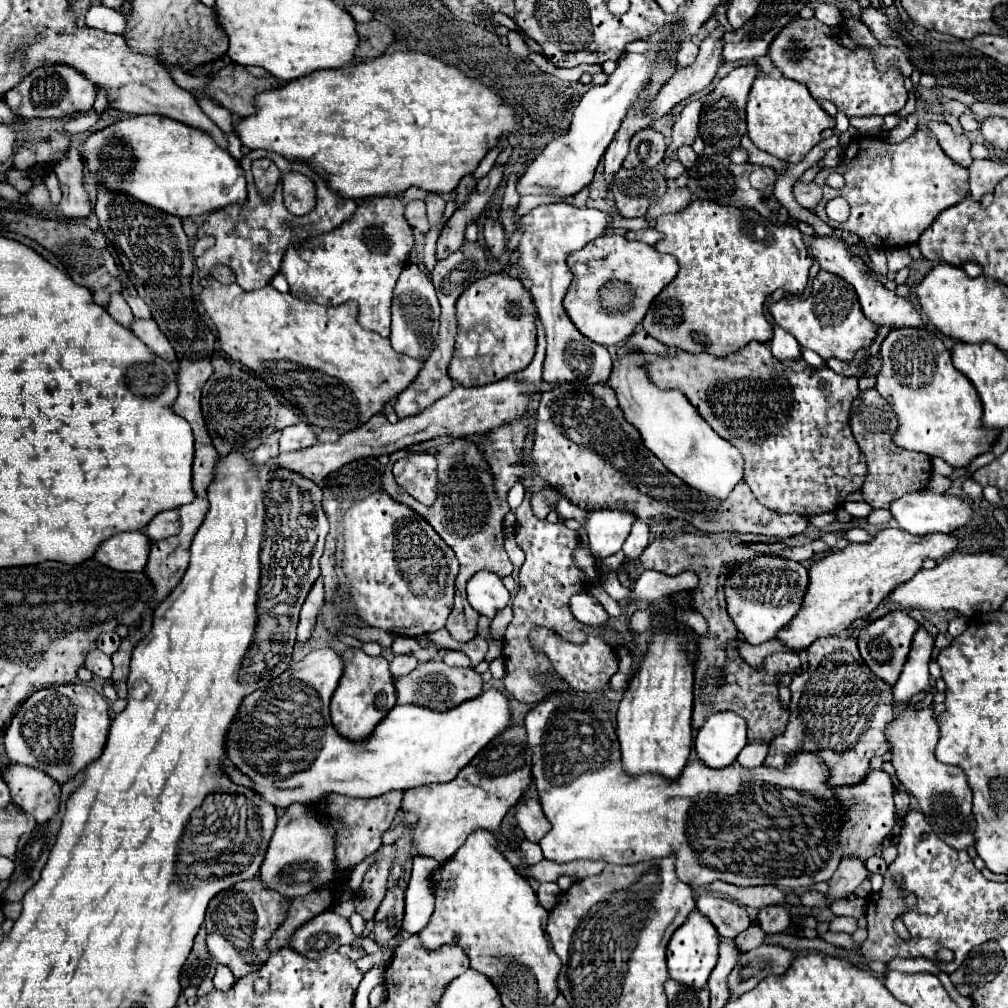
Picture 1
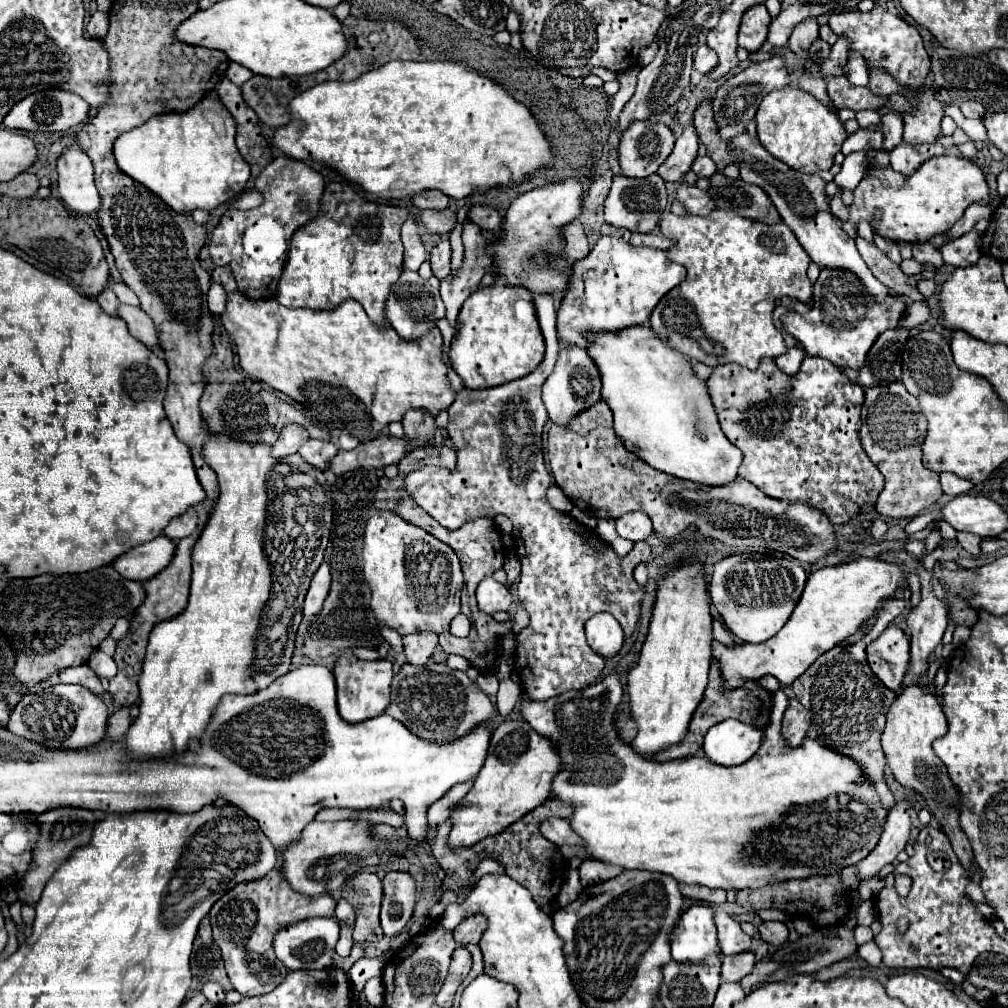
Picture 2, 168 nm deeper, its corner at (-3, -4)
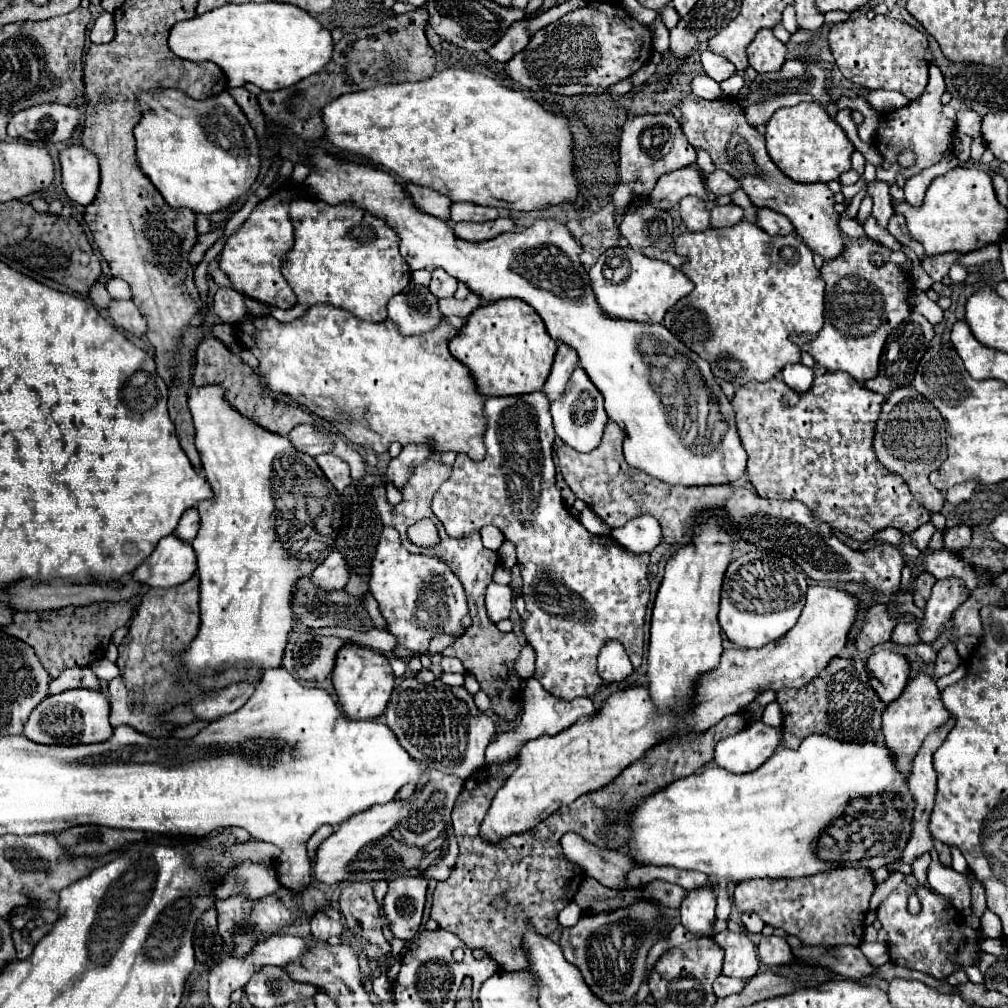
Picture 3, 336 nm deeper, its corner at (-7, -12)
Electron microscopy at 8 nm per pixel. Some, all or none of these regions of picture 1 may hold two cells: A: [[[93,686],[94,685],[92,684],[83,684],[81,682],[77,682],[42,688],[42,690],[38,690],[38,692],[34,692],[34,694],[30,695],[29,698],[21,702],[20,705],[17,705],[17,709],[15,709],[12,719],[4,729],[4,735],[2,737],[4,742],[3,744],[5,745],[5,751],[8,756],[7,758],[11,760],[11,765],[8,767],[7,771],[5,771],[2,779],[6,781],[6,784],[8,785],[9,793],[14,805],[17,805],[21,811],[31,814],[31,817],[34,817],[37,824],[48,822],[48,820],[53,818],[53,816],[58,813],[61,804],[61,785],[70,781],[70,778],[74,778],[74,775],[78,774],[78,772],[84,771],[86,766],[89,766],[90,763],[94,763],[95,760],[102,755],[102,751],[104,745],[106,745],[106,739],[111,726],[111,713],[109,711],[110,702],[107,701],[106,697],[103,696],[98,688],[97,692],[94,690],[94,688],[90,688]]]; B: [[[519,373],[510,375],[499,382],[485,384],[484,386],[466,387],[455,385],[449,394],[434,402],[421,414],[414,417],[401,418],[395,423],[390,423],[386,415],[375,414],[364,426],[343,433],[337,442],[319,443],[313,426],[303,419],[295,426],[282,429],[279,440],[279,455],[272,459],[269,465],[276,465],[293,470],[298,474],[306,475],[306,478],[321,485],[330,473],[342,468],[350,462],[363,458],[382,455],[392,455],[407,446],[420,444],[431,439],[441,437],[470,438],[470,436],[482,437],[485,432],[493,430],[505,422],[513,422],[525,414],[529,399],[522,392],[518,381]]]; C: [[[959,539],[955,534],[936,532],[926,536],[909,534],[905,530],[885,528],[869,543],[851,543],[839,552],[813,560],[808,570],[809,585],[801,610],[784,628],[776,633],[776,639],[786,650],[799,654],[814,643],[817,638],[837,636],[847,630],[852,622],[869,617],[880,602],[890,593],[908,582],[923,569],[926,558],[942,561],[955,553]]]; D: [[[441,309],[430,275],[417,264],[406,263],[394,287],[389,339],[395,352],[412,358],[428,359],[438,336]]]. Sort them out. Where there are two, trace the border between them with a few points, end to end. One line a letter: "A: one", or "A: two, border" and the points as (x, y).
A: two, border (11, 763), (29, 765), (44, 771), (60, 785)
B: two, border (319, 443), (293, 452), (281, 453)
C: one
D: one

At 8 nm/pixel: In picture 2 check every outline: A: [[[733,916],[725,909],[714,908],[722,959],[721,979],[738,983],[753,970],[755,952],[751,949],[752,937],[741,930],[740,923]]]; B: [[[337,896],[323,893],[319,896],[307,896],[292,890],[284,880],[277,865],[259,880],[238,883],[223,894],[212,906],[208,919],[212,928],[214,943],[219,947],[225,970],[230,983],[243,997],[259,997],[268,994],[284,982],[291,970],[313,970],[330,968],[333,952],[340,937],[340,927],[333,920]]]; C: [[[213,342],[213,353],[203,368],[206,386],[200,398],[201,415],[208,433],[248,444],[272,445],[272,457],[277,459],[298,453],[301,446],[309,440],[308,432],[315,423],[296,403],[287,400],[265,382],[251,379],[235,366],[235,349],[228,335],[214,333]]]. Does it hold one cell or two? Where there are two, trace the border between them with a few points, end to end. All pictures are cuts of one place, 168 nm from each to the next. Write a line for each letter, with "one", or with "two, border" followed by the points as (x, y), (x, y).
A: two, border (750, 949), (735, 953), (721, 956)
B: two, border (332, 917), (314, 916), (301, 919), (283, 927), (274, 936), (274, 954), (290, 970)
C: two, border (307, 432), (299, 423), (288, 423), (280, 430), (277, 439), (272, 445)

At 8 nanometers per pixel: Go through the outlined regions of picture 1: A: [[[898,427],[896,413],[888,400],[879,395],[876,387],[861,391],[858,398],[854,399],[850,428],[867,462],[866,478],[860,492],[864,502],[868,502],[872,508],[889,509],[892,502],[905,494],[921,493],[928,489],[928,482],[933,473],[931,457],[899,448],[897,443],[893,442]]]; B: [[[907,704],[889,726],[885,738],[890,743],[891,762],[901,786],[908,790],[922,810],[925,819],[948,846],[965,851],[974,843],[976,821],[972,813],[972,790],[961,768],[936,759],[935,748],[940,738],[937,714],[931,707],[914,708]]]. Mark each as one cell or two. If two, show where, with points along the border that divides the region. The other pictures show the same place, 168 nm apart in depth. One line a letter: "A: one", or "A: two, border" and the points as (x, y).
A: one
B: one

